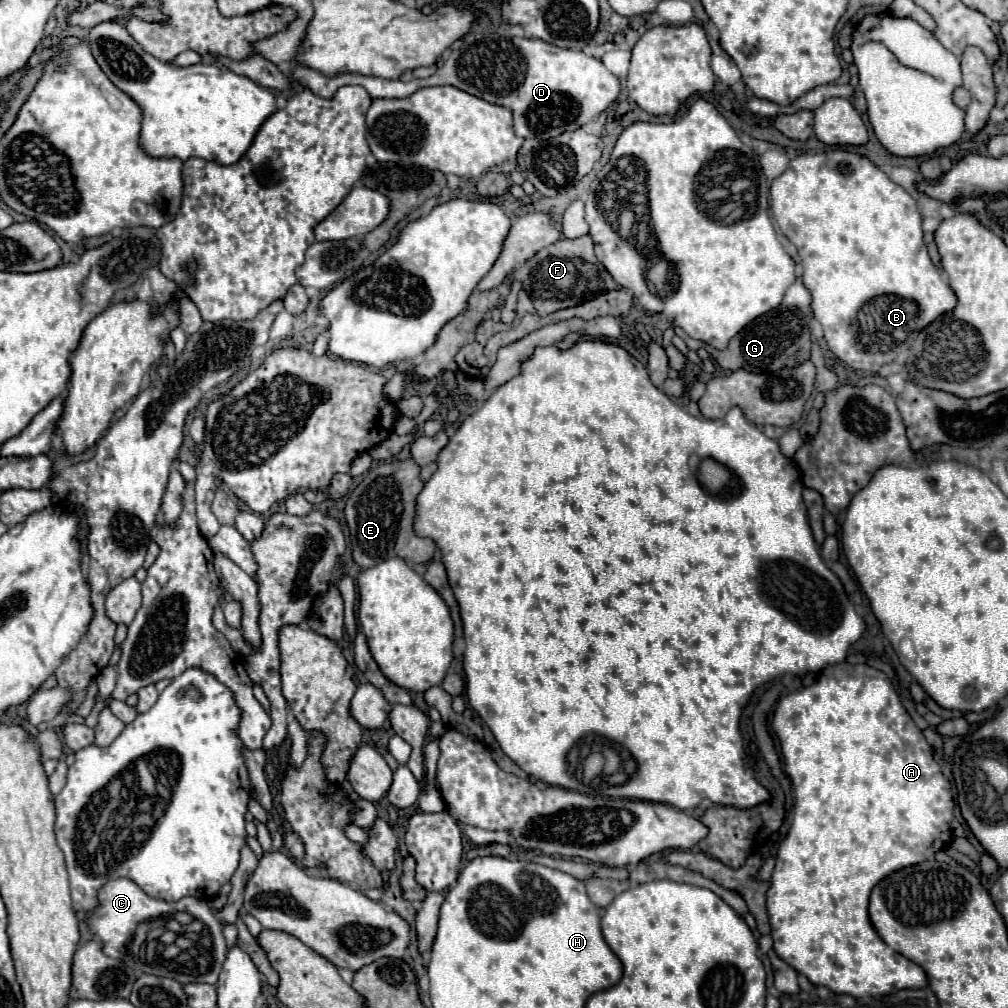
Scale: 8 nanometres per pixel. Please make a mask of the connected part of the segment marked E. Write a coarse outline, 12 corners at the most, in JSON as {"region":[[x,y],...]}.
{"region":[[414,459],[366,471],[346,499],[352,557],[428,563]]}

